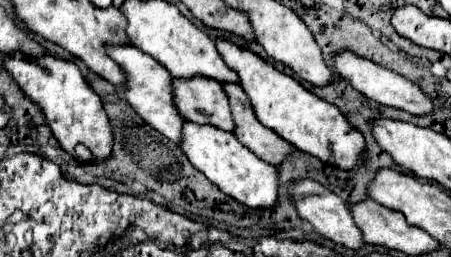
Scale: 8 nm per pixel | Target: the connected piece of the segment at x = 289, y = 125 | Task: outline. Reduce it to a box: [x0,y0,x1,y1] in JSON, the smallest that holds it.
[216,38,364,170]

